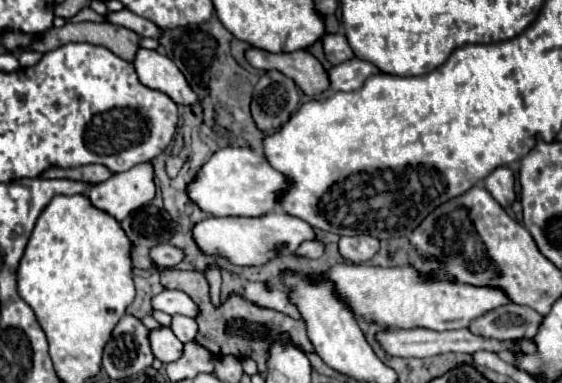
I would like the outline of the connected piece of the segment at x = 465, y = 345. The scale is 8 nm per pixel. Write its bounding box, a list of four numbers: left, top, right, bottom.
[378,328,514,358]

